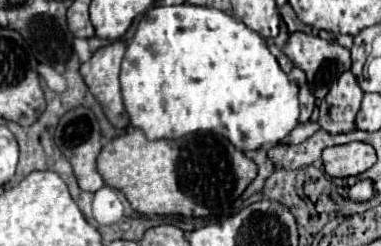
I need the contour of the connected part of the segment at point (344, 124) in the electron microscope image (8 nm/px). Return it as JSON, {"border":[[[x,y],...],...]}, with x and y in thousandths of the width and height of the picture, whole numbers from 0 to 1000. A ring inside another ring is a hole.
{"border":[[[900,293],[837,431],[837,512],[864,545],[916,545],[932,528],[932,472],[948,439],[953,366],[921,293]]]}

